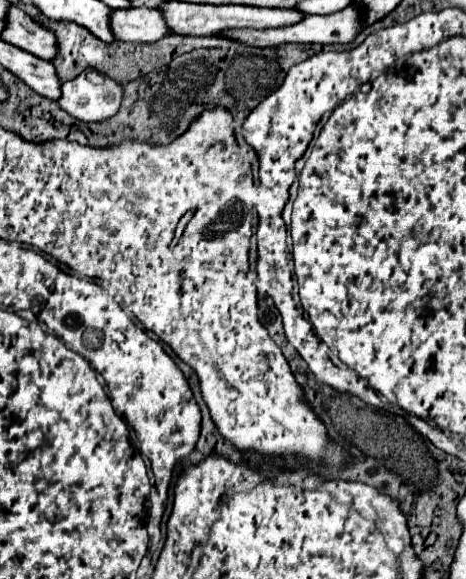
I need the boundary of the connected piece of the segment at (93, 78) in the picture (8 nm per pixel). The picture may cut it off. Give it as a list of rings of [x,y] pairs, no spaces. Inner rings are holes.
[[[83,71],[81,75],[63,83],[61,87],[63,87],[63,95],[57,99],[59,105],[63,107],[63,111],[67,111],[69,115],[73,115],[79,121],[103,121],[103,119],[115,115],[121,105],[119,83],[115,83],[111,77],[107,77],[99,71]]]

